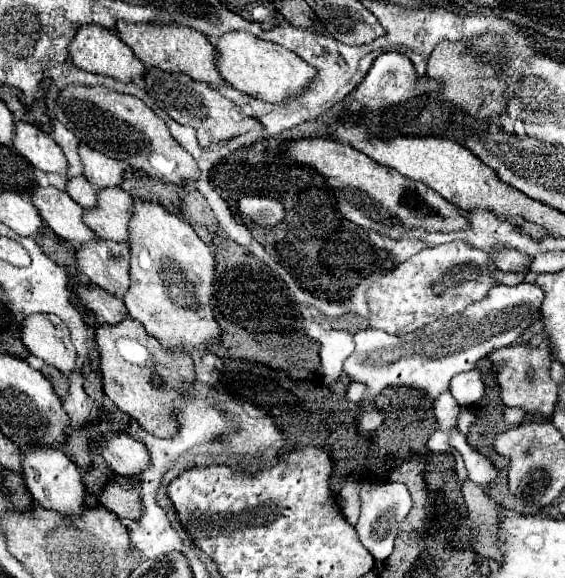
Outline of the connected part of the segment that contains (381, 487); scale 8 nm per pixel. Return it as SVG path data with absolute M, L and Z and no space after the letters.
M363 483L359 489L359 501L361 501L361 515L359 523L355 525L355 531L359 535L359 541L363 547L375 557L375 561L385 561L393 551L393 541L397 537L397 529L411 511L413 499L405 483Z

